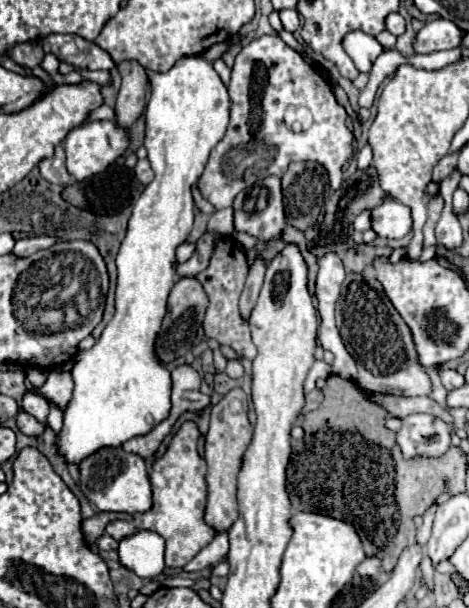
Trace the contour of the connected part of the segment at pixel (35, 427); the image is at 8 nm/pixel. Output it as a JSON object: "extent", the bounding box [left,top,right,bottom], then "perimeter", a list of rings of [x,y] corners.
{"extent":[16,412,44,436],"perimeter":[[[20,412],[16,416],[16,426],[20,428],[20,432],[24,432],[26,436],[38,436],[42,430],[44,430],[44,424],[38,422],[34,416],[26,414],[26,412]]]}

